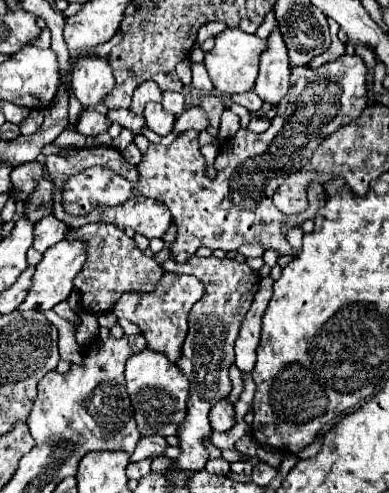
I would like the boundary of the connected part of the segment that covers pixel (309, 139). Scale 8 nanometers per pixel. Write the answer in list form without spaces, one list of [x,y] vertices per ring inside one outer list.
[[[343,54],[333,62],[327,62],[319,68],[293,68],[291,70],[291,96],[283,98],[277,104],[279,114],[273,118],[273,124],[269,130],[263,134],[249,132],[241,128],[231,140],[223,142],[219,148],[219,154],[215,158],[215,168],[217,168],[217,178],[209,180],[205,176],[205,158],[199,152],[199,140],[195,136],[195,130],[187,130],[179,134],[179,138],[171,146],[161,146],[161,144],[149,144],[147,154],[143,156],[139,164],[139,180],[129,182],[123,176],[117,176],[113,170],[103,168],[103,166],[93,166],[87,168],[75,176],[71,176],[65,186],[63,186],[63,210],[71,216],[85,216],[97,206],[119,206],[125,200],[131,200],[131,196],[147,196],[161,200],[169,210],[171,210],[171,220],[177,226],[177,238],[169,246],[171,250],[171,260],[175,262],[187,262],[187,258],[193,256],[193,252],[199,246],[207,248],[223,248],[223,250],[237,250],[241,244],[253,244],[259,242],[263,248],[275,248],[279,256],[283,254],[295,254],[295,250],[289,246],[285,240],[285,234],[289,228],[299,226],[305,220],[313,220],[315,212],[323,206],[325,196],[323,194],[313,194],[309,196],[309,208],[303,214],[297,216],[287,216],[281,214],[273,206],[273,192],[277,186],[287,178],[289,172],[295,172],[305,166],[305,162],[311,158],[313,150],[319,146],[321,140],[325,140],[331,132],[339,130],[347,122],[353,122],[359,118],[361,110],[367,106],[367,64],[363,62],[361,56],[357,54]]]

